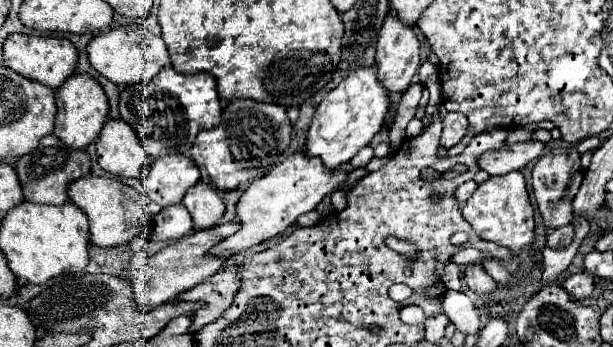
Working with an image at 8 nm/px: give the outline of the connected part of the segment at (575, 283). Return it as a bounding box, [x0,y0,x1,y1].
[561,274,595,300]

